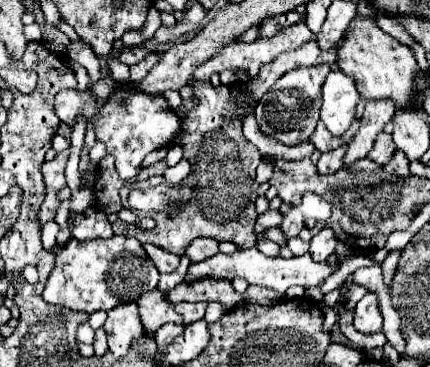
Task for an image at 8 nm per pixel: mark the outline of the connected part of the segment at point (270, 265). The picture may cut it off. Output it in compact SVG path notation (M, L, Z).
M337 243L335 247L335 265L329 267L327 261L323 263L315 263L311 261L311 255L305 253L301 257L291 257L291 259L283 259L283 257L267 257L263 255L261 251L257 251L255 247L251 249L239 249L237 253L233 255L223 255L223 253L217 253L201 263L193 263L189 267L189 273L185 277L185 281L195 281L195 279L201 279L201 277L215 277L215 279L229 279L233 281L233 277L243 277L249 285L261 285L261 287L269 287L269 289L275 289L279 293L285 293L289 287L293 285L301 285L301 287L315 287L319 283L323 283L331 273L337 271L337 267L349 259L349 257L355 257L355 255L365 255L367 251L363 249L349 249L345 243Z

